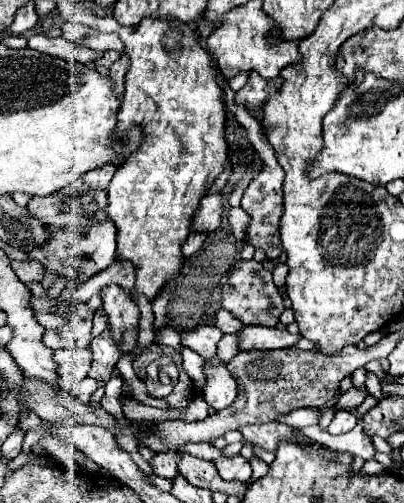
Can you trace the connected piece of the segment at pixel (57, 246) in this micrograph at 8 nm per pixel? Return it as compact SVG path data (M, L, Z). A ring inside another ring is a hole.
M106 218L104 222L90 224L86 228L78 228L76 232L72 230L64 232L58 226L50 226L50 240L46 240L42 248L34 248L30 252L30 258L42 262L46 270L56 272L58 276L68 274L70 280L90 278L92 274L108 268L114 262L114 244L116 244L116 228L110 222L110 218Z

